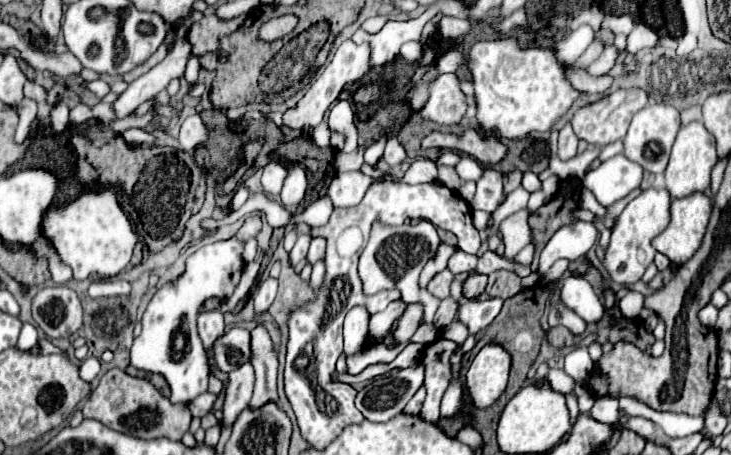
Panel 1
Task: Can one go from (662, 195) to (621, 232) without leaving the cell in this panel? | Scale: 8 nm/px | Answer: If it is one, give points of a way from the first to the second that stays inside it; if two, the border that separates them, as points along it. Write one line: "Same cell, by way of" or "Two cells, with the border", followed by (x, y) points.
Same cell, by way of (625, 216)

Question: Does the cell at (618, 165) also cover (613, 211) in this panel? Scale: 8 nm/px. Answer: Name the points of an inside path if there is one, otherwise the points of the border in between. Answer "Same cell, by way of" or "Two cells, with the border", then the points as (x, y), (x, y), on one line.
Two cells, with the border (606, 207), (610, 207), (615, 202), (625, 198), (626, 196), (631, 194), (631, 192), (633, 192), (635, 188), (643, 186)

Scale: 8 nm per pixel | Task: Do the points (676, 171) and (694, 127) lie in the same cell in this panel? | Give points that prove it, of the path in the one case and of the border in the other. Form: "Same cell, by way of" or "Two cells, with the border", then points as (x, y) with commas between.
Same cell, by way of (692, 151)

